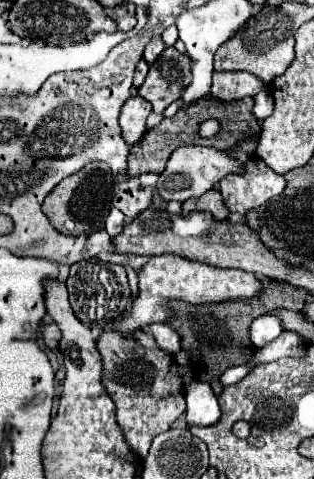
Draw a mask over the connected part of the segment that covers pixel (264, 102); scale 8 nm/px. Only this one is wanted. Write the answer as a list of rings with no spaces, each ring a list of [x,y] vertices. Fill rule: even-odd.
[[[264,89],[264,91],[260,91],[256,97],[254,97],[254,109],[252,109],[252,113],[256,115],[256,119],[266,119],[268,115],[272,115],[272,109],[274,109],[274,99],[272,99],[272,95],[270,95],[270,91],[268,89]]]

